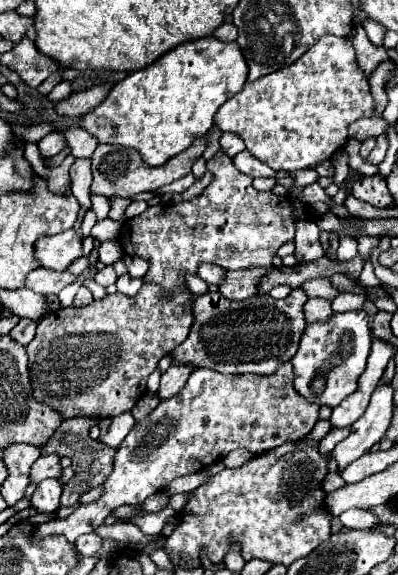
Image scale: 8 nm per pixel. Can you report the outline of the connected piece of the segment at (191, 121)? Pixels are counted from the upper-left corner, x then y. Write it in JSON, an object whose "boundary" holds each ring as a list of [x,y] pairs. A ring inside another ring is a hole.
{"boundary":[[[214,36],[196,38],[178,44],[176,48],[160,56],[154,64],[136,70],[128,74],[124,80],[120,80],[98,108],[80,116],[80,128],[96,136],[98,142],[108,142],[138,150],[148,166],[162,166],[166,160],[186,150],[196,138],[204,136],[210,130],[218,108],[244,88],[246,78],[248,78],[248,64],[236,42],[226,44]]]}

